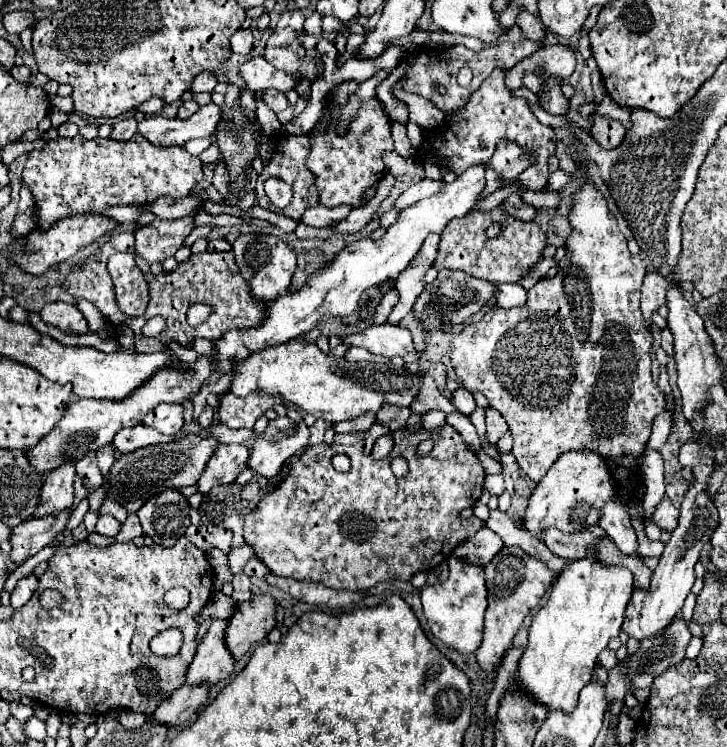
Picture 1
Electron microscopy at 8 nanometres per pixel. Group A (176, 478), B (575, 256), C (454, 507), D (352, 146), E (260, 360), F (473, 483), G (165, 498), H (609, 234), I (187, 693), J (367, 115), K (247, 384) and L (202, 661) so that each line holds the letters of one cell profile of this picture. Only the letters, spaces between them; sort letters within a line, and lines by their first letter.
A
B H
C F
D J
E K
G
I
L

